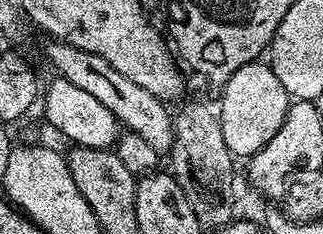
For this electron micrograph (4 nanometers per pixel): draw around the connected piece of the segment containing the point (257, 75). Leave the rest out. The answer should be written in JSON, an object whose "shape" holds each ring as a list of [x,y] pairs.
{"shape":[[[261,60],[243,64],[243,68],[232,74],[220,90],[219,117],[223,128],[223,140],[230,154],[238,159],[248,160],[275,136],[276,130],[287,116],[291,97],[280,84],[272,68]]]}

